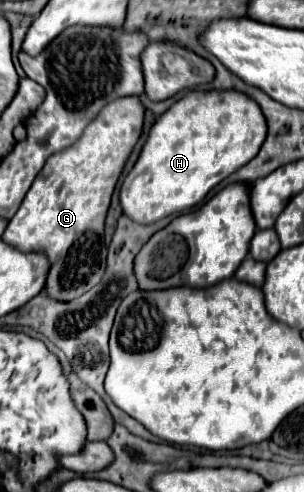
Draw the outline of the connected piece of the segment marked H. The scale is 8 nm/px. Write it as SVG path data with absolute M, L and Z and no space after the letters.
M190 90L174 102L152 126L148 142L120 190L120 204L126 216L140 224L152 224L164 216L188 210L204 200L204 196L226 176L250 162L266 138L266 118L250 96L234 90Z

